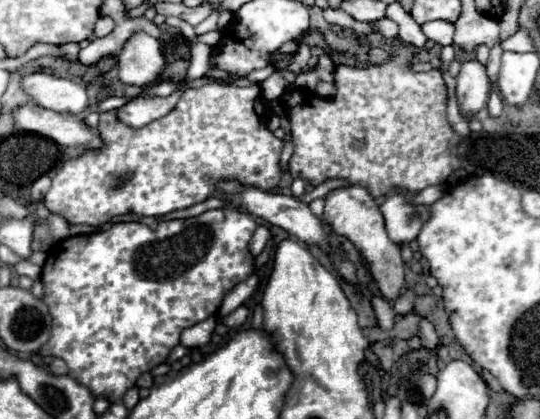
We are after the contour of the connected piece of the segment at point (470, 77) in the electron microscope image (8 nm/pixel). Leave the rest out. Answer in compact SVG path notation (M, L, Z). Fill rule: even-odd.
M477 59L461 63L461 71L457 77L457 101L461 103L463 117L475 117L475 113L487 105L489 91L491 81L485 65Z

